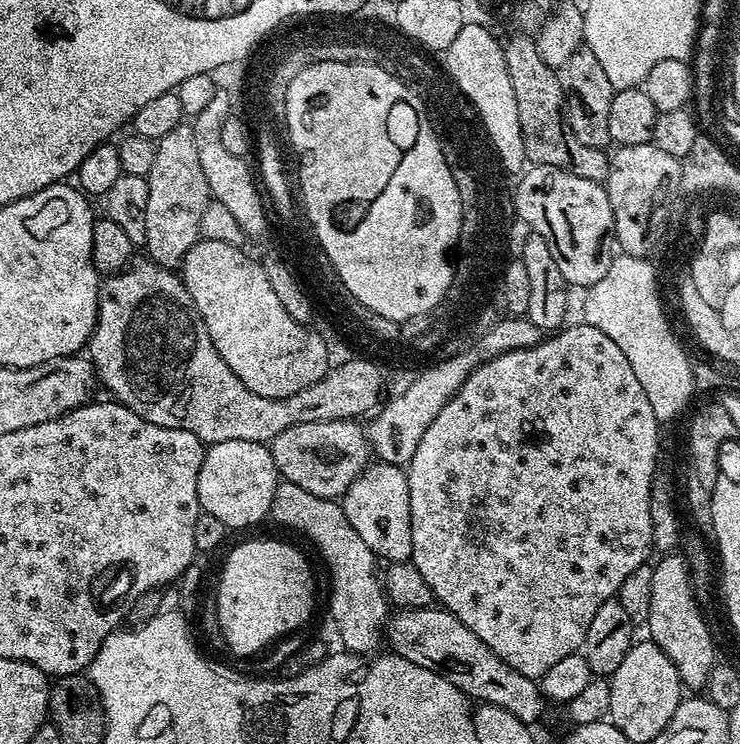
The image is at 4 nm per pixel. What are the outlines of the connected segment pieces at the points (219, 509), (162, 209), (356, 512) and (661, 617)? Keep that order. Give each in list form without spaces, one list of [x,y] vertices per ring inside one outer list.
[[[237,440],[218,442],[205,451],[202,470],[198,472],[200,506],[219,518],[229,530],[248,528],[271,513],[274,494],[281,482],[268,444]]]
[[[191,123],[174,126],[166,138],[156,141],[154,166],[148,175],[150,198],[146,198],[146,238],[143,247],[148,248],[147,259],[163,268],[179,269],[186,254],[201,239],[200,222],[210,193],[206,186],[206,174],[202,174],[202,162],[198,162],[198,150],[194,143]]]
[[[376,462],[365,468],[345,490],[342,507],[350,526],[358,530],[362,542],[370,546],[377,558],[385,556],[388,562],[404,562],[411,557],[410,486],[408,473],[401,465]]]
[[[664,554],[659,559],[655,561],[654,582],[650,585],[647,635],[674,661],[685,689],[703,689],[711,678],[712,668],[718,663],[712,632],[700,613],[702,605],[696,598],[696,589],[692,587],[687,559],[680,554]]]

